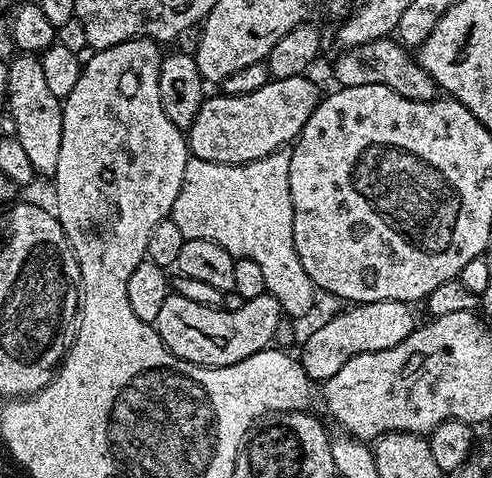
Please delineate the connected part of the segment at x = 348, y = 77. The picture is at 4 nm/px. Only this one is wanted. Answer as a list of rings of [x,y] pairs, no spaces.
[[[392,37],[375,38],[364,44],[353,44],[346,50],[349,51],[339,55],[337,63],[333,66],[333,74],[337,77],[336,85],[338,87],[383,84],[387,88],[399,92],[399,96],[403,96],[407,100],[429,102],[438,97],[437,81],[422,68],[420,61],[414,55],[413,58],[409,55],[412,53],[406,47],[398,44]]]

